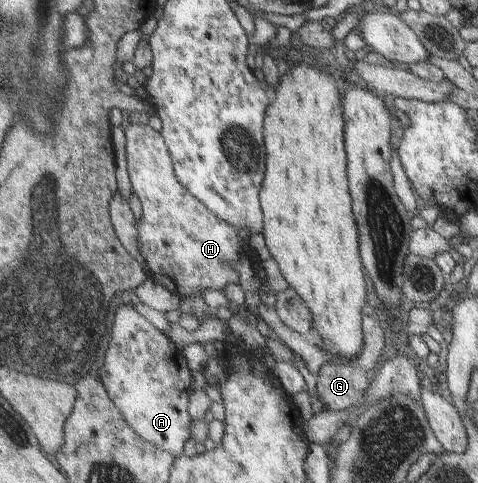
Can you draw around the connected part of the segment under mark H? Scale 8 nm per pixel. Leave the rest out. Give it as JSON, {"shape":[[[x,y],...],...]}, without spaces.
{"shape":[[[137,122],[126,127],[124,133],[127,172],[129,175],[131,191],[137,195],[141,205],[141,214],[139,215],[137,222],[135,222],[137,233],[137,253],[143,259],[147,273],[150,275],[150,279],[154,283],[159,283],[162,287],[164,287],[164,289],[167,289],[170,293],[173,293],[174,299],[179,299],[178,303],[180,304],[184,297],[196,297],[200,292],[206,291],[206,289],[216,289],[216,291],[222,292],[226,284],[238,284],[238,259],[242,259],[243,252],[250,258],[250,260],[253,260],[254,263],[256,263],[256,267],[260,265],[260,261],[257,261],[254,255],[250,252],[250,248],[247,244],[248,239],[245,241],[245,247],[240,246],[240,243],[238,243],[238,230],[235,227],[232,227],[229,223],[226,223],[226,220],[220,219],[217,215],[214,215],[214,212],[211,212],[209,208],[201,202],[201,200],[198,200],[195,196],[190,195],[190,192],[186,191],[186,188],[182,187],[182,184],[179,183],[178,179],[176,179],[173,171],[173,156],[169,154],[168,145],[165,143],[162,132],[160,133],[160,131],[154,131],[154,129],[148,126],[148,124],[139,124]]]}

